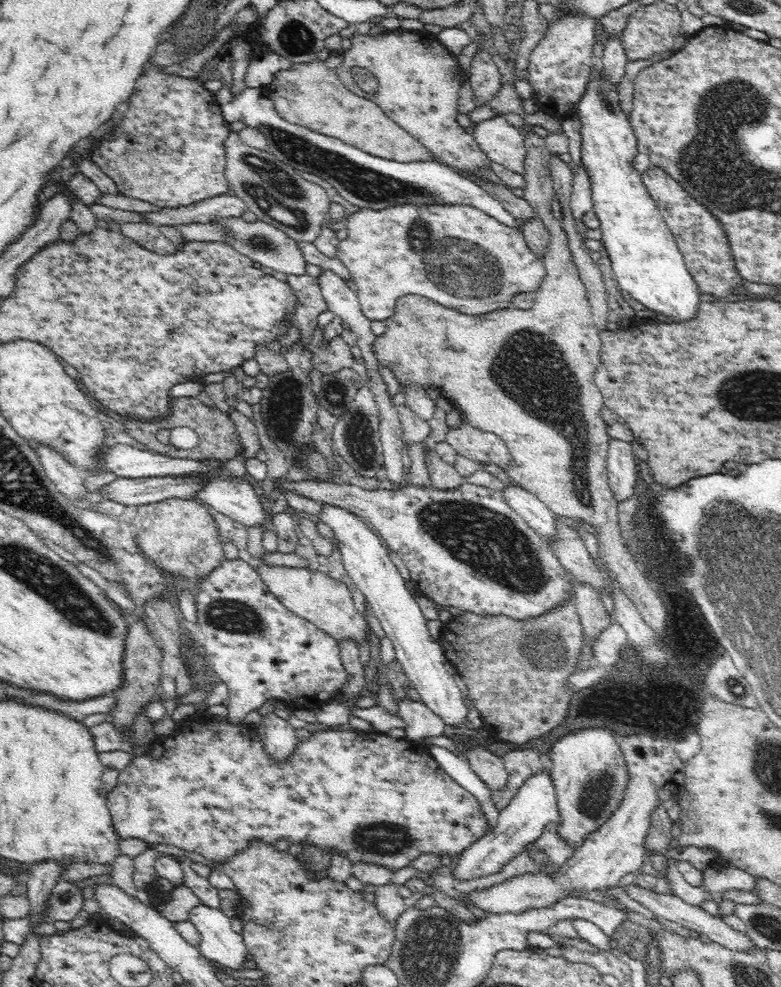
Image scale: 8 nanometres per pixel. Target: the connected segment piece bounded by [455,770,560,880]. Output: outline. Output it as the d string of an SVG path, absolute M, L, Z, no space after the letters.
M540 770L528 776L524 780L524 785L518 788L516 796L510 798L510 802L500 810L497 824L492 828L491 833L484 834L480 840L459 855L455 868L461 880L474 880L486 874L496 874L512 858L523 856L526 848L530 848L536 840L543 842L542 834L546 824L560 821L557 796L548 771Z

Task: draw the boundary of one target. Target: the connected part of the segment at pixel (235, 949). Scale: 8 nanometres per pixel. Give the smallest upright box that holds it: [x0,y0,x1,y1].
[189,904,245,971]

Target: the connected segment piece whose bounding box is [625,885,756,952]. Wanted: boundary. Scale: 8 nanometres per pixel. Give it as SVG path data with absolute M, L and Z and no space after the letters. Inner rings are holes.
M628 885L625 886L625 889L632 900L636 900L636 902L639 902L642 906L648 908L648 910L652 910L655 915L665 918L666 920L672 920L672 923L676 923L687 930L694 930L694 932L698 932L700 935L705 934L710 938L711 942L721 944L734 951L746 952L756 947L747 933L732 929L732 927L724 923L719 916L710 915L699 905L694 906L684 902L676 895L656 893L655 891L639 887L638 885Z

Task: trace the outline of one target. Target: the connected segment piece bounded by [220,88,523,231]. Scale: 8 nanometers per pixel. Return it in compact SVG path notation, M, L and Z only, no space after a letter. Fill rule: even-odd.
M256 88L244 89L233 98L231 103L220 105L220 111L228 123L240 120L245 126L251 126L262 132L273 161L324 178L354 206L374 210L398 204L468 205L487 212L502 224L510 225L510 228L520 231L522 220L508 213L501 203L469 177L462 176L446 164L432 159L410 161L380 157L366 153L365 150L358 149L354 145L346 145L346 142L339 139L288 123L275 114L269 100L263 98Z

